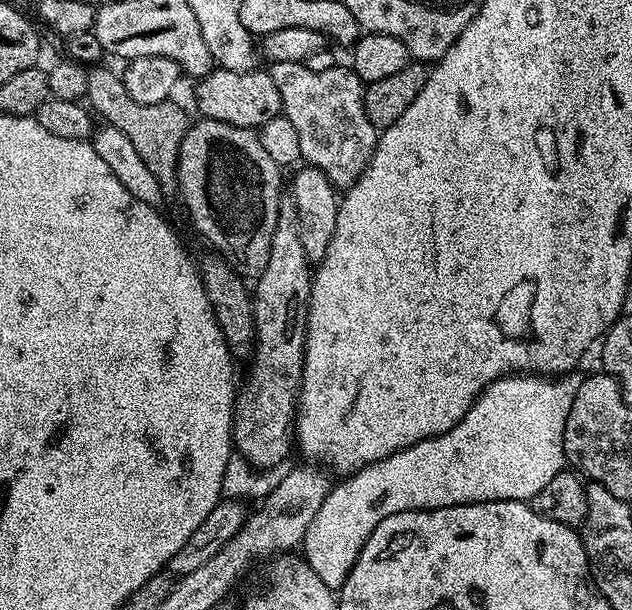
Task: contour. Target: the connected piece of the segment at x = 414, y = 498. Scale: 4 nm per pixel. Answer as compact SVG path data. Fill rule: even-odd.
M514 374L501 376L495 382L491 382L485 387L485 391L473 401L472 406L467 410L467 414L451 430L407 446L379 462L367 464L364 468L360 468L358 472L346 475L342 479L345 480L342 484L334 483L330 487L323 506L319 506L319 514L315 514L315 518L311 518L311 526L307 526L307 534L303 541L303 549L305 548L303 559L311 566L311 570L315 570L315 574L319 574L319 578L328 588L339 590L343 586L343 582L347 582L347 574L351 574L351 566L355 566L355 562L359 558L367 538L371 538L375 526L379 526L379 522L383 522L383 518L387 518L391 514L419 512L423 508L446 508L447 506L459 506L460 504L478 504L488 500L532 501L533 496L539 494L539 490L543 490L543 486L547 486L547 482L551 482L551 478L555 478L555 474L566 471L567 461L565 447L563 446L563 430L567 426L567 414L571 414L571 402L575 402L575 394L579 390L581 382L582 377L577 376L577 374L562 374L554 377L540 374Z

